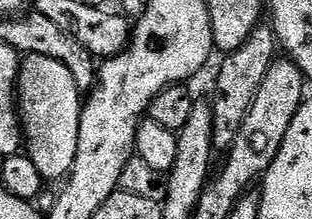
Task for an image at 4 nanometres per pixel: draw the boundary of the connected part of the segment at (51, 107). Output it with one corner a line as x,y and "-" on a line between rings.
29,55
22,60
17,88
17,110
25,140
25,154
37,165
37,173
44,181
66,180
77,157
77,133
81,92
73,73
44,55

